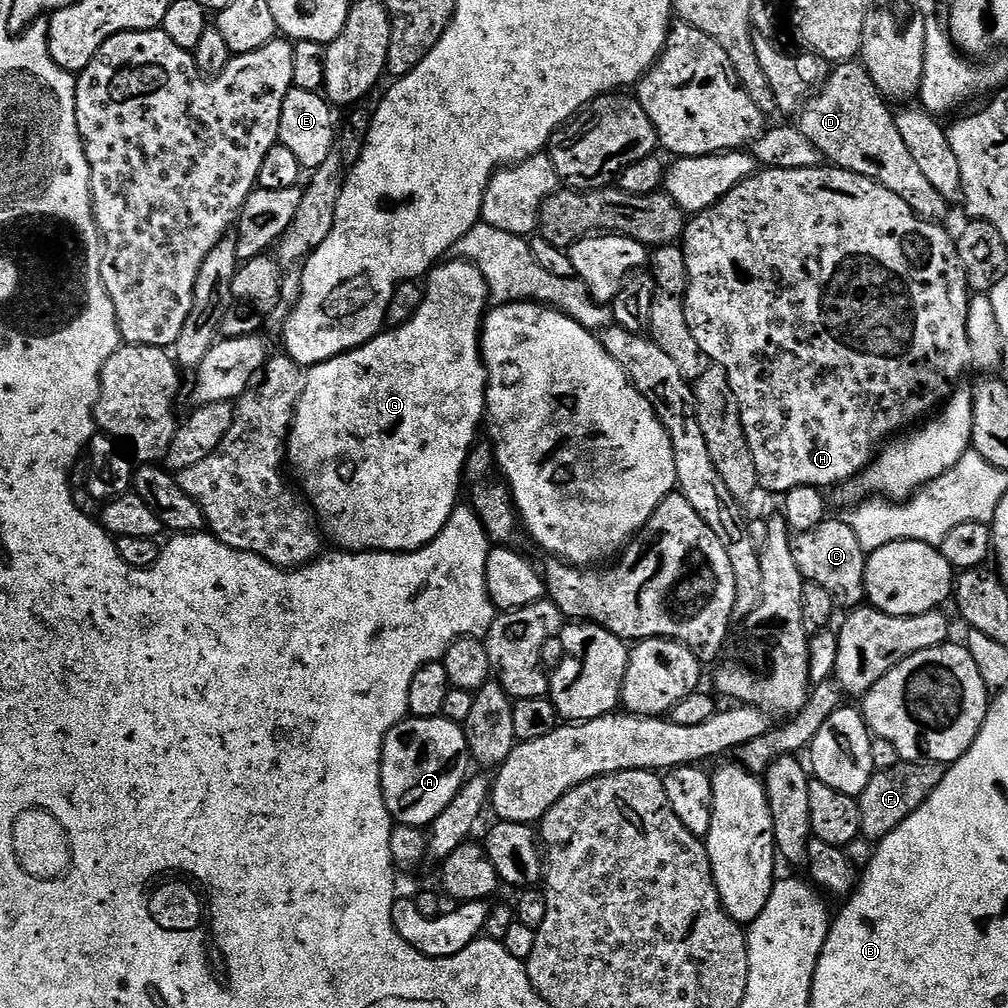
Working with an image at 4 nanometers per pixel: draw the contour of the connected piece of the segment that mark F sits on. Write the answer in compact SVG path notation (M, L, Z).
M901 762L891 770L873 772L866 790L858 797L860 801L860 813L862 822L860 823L860 834L863 839L879 842L886 838L899 824L906 822L926 798L942 782L946 768L942 764L910 764Z

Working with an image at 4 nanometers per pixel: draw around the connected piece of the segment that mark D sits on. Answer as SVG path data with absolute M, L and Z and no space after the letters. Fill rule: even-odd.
M840 62L835 65L836 68L828 76L828 81L820 88L820 93L816 97L809 99L803 105L802 111L798 116L798 126L806 138L814 144L820 151L821 157L829 165L837 168L844 168L854 174L862 174L898 194L902 202L906 202L915 211L916 215L929 222L943 221L943 216L947 214L950 208L950 201L942 198L934 186L930 186L929 180L922 174L919 166L914 166L914 158L910 158L910 150L906 150L906 142L902 142L902 134L898 134L896 117L893 109L888 109L884 96L876 88L871 80L870 74L860 62Z

